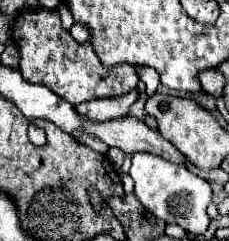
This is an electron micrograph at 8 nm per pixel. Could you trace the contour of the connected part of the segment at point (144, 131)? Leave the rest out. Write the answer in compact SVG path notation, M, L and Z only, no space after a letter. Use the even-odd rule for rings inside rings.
M126 115L126 117L98 123L98 125L92 125L92 123L84 123L84 125L88 133L98 135L110 147L120 147L124 153L146 151L186 167L186 157L178 153L178 149L174 149L174 145L170 145L170 141L166 141L158 133L158 129L150 129L144 121L136 117Z

